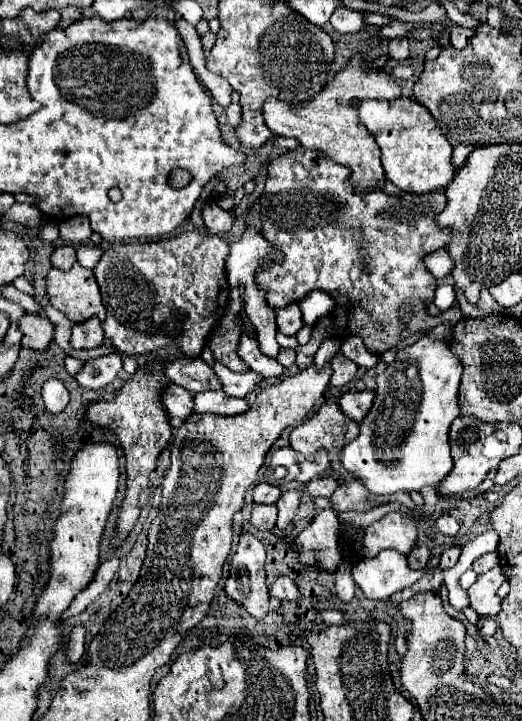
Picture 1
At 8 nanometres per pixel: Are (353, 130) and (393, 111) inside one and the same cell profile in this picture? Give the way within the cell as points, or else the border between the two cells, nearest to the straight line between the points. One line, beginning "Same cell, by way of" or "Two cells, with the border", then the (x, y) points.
Two cells, with the border (386, 180), (379, 145), (369, 134), (365, 126), (361, 124), (356, 103), (370, 99), (393, 101), (402, 97)

